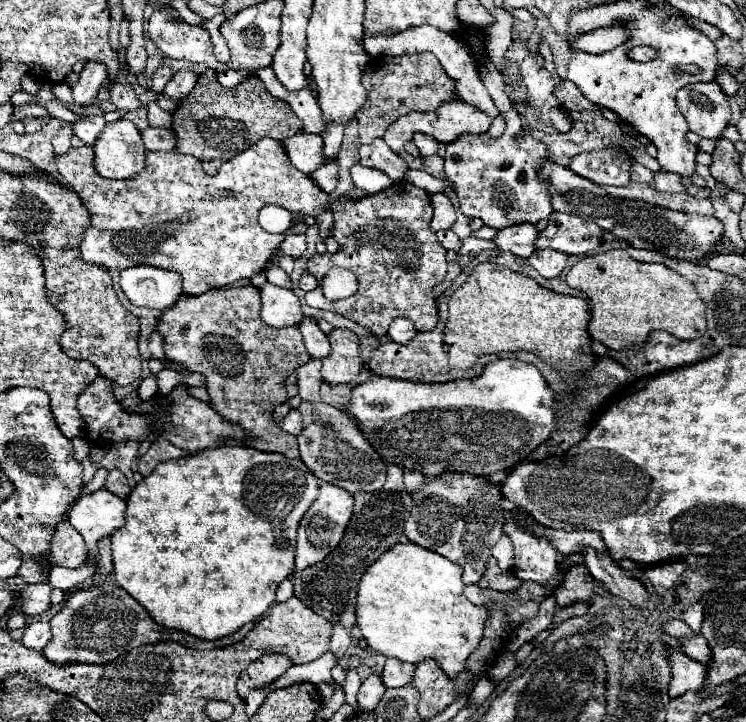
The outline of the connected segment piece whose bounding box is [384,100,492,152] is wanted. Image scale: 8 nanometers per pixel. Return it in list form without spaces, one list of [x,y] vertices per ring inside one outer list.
[[[454,100],[454,102],[446,102],[446,104],[440,104],[440,108],[436,108],[434,112],[418,112],[418,114],[406,114],[401,116],[386,130],[384,134],[384,142],[394,150],[394,152],[402,152],[404,150],[404,144],[412,140],[412,134],[414,132],[422,132],[422,134],[430,134],[434,136],[438,142],[442,144],[450,144],[458,134],[462,132],[468,132],[468,134],[482,134],[490,128],[492,124],[492,118],[478,110],[476,106],[472,104],[466,104],[462,100]]]

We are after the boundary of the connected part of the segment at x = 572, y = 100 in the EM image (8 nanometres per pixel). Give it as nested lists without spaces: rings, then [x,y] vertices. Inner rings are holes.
[[[562,80],[556,88],[554,88],[554,96],[560,102],[562,108],[566,108],[568,112],[582,112],[582,110],[598,110],[598,106],[594,106],[592,102],[588,102],[580,90],[570,84],[570,80]]]

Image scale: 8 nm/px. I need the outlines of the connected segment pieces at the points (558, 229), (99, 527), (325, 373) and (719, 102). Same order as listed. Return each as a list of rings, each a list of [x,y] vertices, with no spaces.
[[[560,212],[560,226],[548,224],[546,230],[540,232],[536,246],[552,248],[570,256],[586,256],[602,244],[602,236],[604,230],[598,228],[598,224]]]
[[[106,488],[86,494],[74,502],[68,512],[68,520],[84,536],[90,548],[90,558],[96,556],[96,544],[100,538],[110,536],[116,528],[124,526],[124,512],[126,500]]]
[[[332,330],[328,340],[332,354],[322,360],[322,382],[330,386],[352,382],[352,376],[362,370],[358,336],[350,330]]]
[[[716,80],[698,82],[678,90],[678,110],[690,124],[690,130],[702,138],[718,140],[730,122],[728,96]]]

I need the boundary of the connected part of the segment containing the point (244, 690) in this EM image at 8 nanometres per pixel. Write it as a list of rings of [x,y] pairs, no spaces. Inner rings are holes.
[[[260,656],[256,662],[252,662],[238,678],[238,696],[242,700],[248,698],[250,690],[254,688],[262,688],[270,682],[274,682],[280,674],[284,674],[288,668],[292,666],[292,662],[288,660],[288,656]]]

